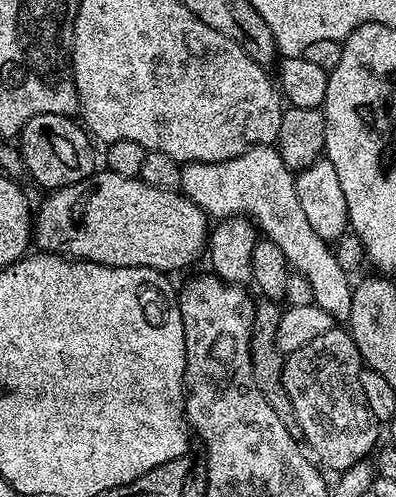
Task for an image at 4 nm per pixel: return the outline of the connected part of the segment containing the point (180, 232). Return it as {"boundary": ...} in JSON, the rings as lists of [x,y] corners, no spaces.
{"boundary":[[[108,170],[98,171],[96,174],[89,177],[88,180],[80,180],[66,188],[58,188],[50,191],[49,196],[41,204],[41,209],[38,207],[35,212],[35,223],[33,226],[33,239],[36,247],[43,252],[52,252],[54,254],[64,254],[75,260],[90,260],[96,264],[103,266],[115,266],[116,268],[150,268],[156,272],[163,272],[166,274],[174,274],[180,268],[185,268],[188,264],[193,264],[197,259],[202,259],[203,253],[207,248],[207,241],[211,231],[211,220],[200,206],[191,201],[180,191],[172,192],[171,190],[159,190],[155,186],[147,186],[140,180],[134,178],[128,180],[123,178],[123,174],[115,174]]]}

